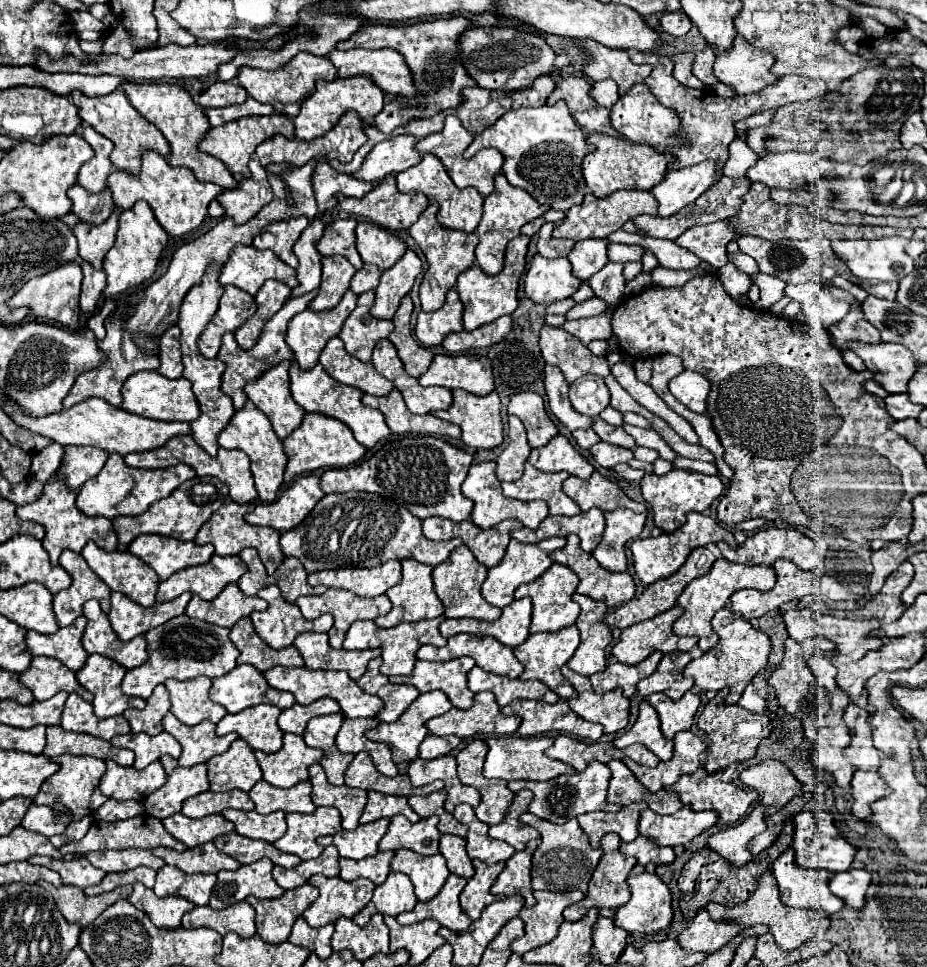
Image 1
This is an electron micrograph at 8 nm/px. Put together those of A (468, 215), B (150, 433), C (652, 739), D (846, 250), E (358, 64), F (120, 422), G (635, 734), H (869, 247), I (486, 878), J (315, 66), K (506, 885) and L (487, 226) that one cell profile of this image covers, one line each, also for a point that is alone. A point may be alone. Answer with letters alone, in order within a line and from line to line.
A
B F
C G
D H
E
I
J
K
L

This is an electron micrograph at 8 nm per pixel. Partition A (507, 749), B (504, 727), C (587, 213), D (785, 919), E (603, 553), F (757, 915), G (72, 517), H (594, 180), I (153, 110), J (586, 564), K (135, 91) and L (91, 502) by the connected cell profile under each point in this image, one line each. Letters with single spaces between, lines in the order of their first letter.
A
B
C
D F
E
G
H
I K
J
L

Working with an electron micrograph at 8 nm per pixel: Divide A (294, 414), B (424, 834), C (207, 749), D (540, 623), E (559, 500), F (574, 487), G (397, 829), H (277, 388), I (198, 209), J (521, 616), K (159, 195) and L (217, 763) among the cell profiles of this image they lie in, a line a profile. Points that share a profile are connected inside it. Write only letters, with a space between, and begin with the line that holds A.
A H
B G
C
D
E
F
I K
J
L

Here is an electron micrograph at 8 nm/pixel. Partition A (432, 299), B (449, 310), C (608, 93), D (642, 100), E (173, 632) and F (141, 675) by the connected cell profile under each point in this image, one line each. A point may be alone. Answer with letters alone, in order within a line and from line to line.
A
B
C
D
E F

